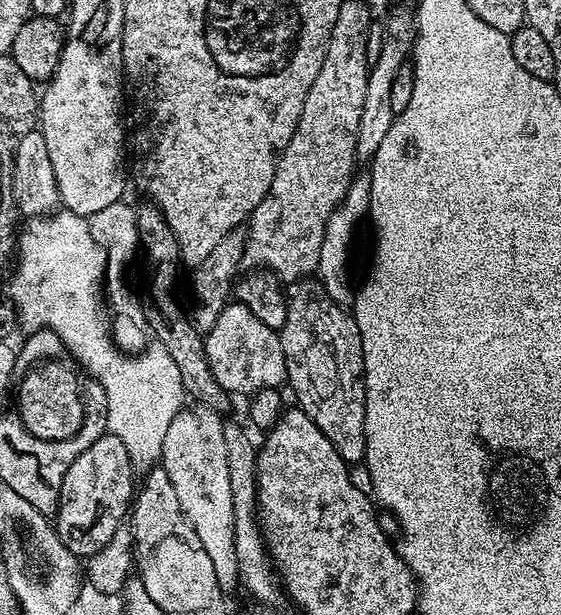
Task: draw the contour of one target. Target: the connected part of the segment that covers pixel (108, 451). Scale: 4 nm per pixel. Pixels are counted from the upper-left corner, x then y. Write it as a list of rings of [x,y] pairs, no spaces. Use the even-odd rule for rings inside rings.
[[[105,434],[94,442],[88,450],[82,450],[78,458],[74,458],[74,466],[66,470],[66,478],[62,482],[60,491],[60,504],[56,507],[54,517],[54,527],[56,533],[62,538],[68,550],[79,558],[93,556],[102,546],[114,538],[114,530],[118,530],[120,523],[129,515],[130,505],[134,500],[134,484],[132,488],[134,473],[130,466],[130,454],[126,454],[126,446],[122,446],[122,441],[117,436]]]

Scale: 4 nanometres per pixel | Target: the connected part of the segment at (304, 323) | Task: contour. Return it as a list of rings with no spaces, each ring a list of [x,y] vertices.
[[[305,278],[295,285],[296,293],[287,297],[288,313],[286,322],[278,330],[282,354],[286,358],[288,371],[287,387],[296,391],[298,406],[334,442],[334,450],[344,463],[349,466],[359,465],[366,454],[366,434],[364,419],[366,418],[366,394],[364,393],[364,355],[362,354],[362,338],[356,325],[356,317],[351,311],[333,304],[319,279]]]

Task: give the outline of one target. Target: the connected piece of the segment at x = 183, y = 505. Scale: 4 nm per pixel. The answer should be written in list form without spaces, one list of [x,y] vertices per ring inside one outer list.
[[[192,404],[180,410],[166,430],[161,467],[174,485],[180,508],[194,526],[206,554],[213,563],[218,586],[227,596],[240,586],[238,554],[234,541],[234,500],[227,465],[225,421],[221,413],[204,405]]]

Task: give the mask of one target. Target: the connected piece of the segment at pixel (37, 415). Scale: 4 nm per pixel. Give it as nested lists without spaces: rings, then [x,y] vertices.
[[[60,358],[48,359],[36,364],[23,374],[19,381],[20,389],[15,389],[15,411],[20,413],[20,421],[24,423],[26,430],[30,430],[30,434],[34,434],[34,438],[43,440],[70,438],[78,434],[84,421],[86,402],[82,391],[82,380],[76,377],[77,369],[71,363],[63,364],[62,361]]]

